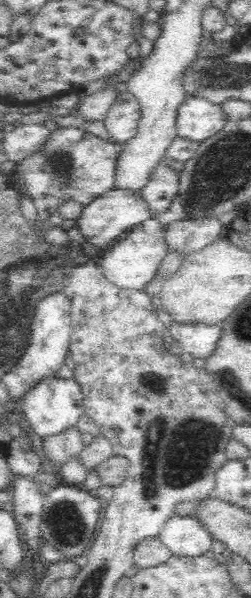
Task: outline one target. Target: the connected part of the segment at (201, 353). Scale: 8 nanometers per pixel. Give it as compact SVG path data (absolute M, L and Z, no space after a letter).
M176 324L168 328L166 336L174 339L182 353L190 354L196 360L208 360L222 338L220 326L202 324Z

